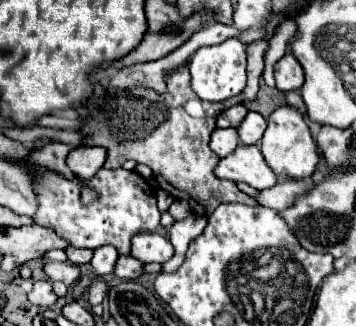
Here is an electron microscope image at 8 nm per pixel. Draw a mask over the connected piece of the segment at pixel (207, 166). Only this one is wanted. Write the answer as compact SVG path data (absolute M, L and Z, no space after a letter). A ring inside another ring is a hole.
M251 42L247 46L247 60L249 60L247 86L243 88L241 94L225 102L203 102L205 114L201 118L189 116L185 110L185 104L197 98L197 94L191 88L188 66L181 66L179 70L167 76L167 94L153 94L153 90L147 92L145 88L135 88L125 92L119 90L117 94L109 94L107 90L97 92L93 100L87 104L89 110L87 124L81 130L87 136L85 146L105 146L109 150L105 168L119 168L127 160L147 164L153 170L153 176L159 182L159 186L173 198L187 200L191 210L199 216L211 216L217 204L223 202L259 206L259 202L243 194L235 182L221 180L215 176L213 170L219 164L219 156L209 150L209 136L215 130L215 120L219 112L223 112L233 104L253 100L257 96L265 50L267 42ZM143 128L147 128L147 134L143 138L137 138L137 134L143 134L139 132Z

